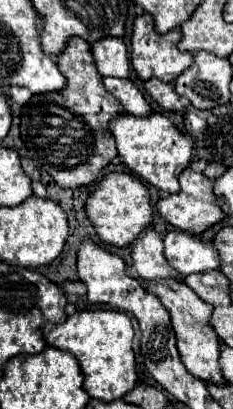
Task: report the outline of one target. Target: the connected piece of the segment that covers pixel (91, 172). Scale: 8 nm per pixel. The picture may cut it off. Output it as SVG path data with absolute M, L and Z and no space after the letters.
M70 37L66 49L56 55L56 63L66 77L66 87L58 93L32 95L20 113L20 137L40 169L44 169L60 187L74 189L94 183L100 169L118 155L114 137L108 131L108 121L122 113L122 109L104 89L90 45L84 39Z

